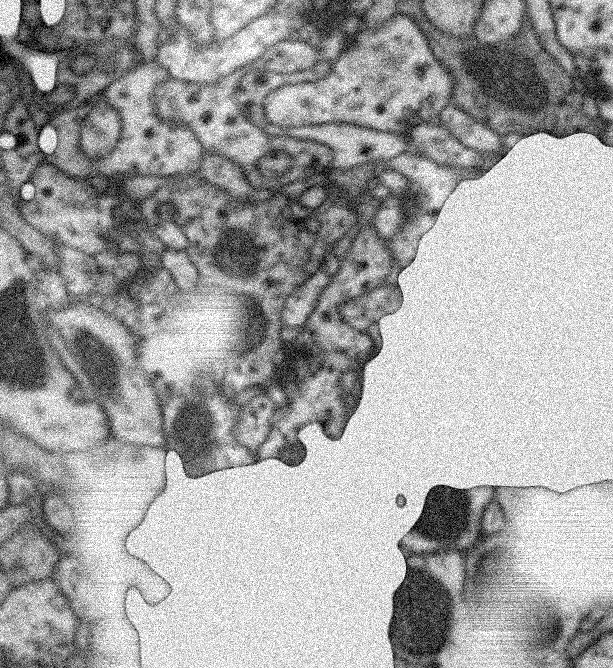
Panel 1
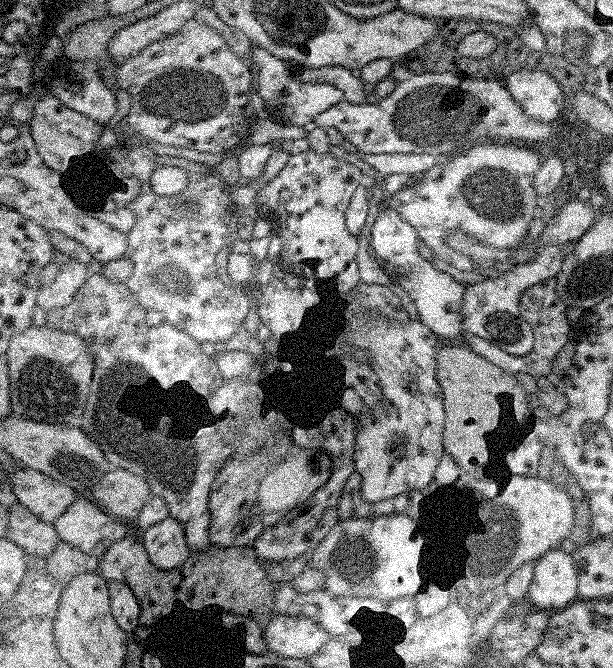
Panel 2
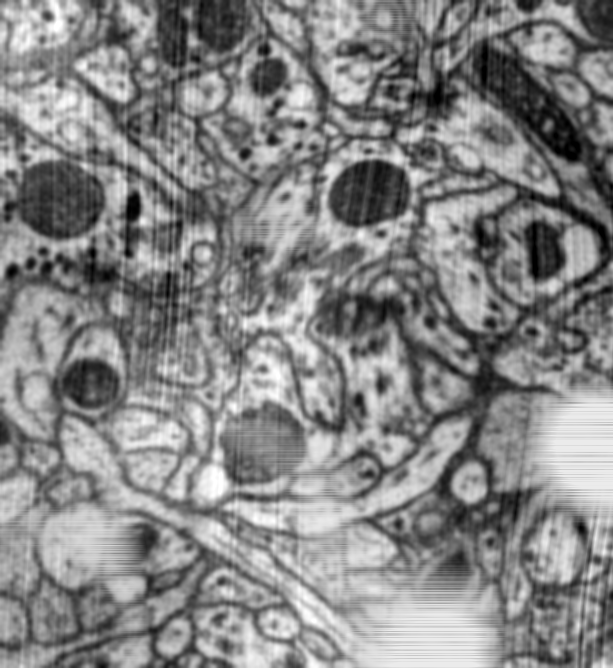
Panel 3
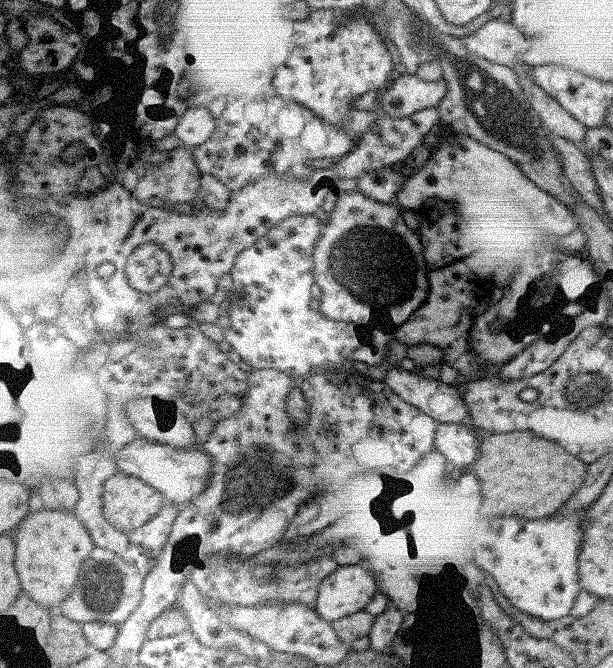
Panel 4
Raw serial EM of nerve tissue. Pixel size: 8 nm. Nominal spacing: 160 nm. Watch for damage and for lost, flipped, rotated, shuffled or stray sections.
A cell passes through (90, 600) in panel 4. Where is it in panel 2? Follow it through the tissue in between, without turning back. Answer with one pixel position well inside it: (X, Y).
(207, 585)

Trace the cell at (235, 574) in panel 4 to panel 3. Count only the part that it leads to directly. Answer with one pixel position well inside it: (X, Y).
(321, 565)

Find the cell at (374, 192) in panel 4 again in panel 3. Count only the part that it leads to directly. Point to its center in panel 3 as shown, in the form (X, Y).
(377, 128)

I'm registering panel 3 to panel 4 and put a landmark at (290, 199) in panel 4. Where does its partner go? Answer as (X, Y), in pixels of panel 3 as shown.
(298, 158)

